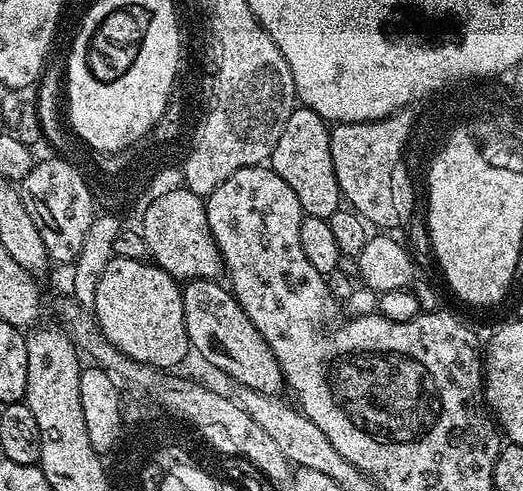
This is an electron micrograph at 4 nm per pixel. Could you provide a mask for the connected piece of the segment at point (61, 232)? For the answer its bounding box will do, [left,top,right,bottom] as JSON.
[19,157,95,262]

